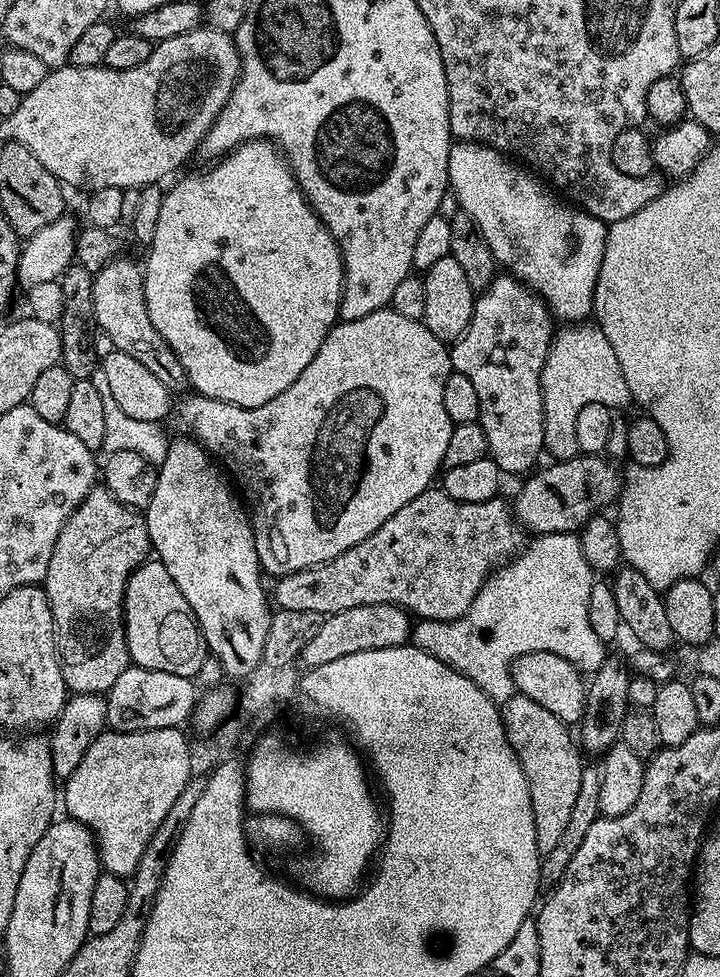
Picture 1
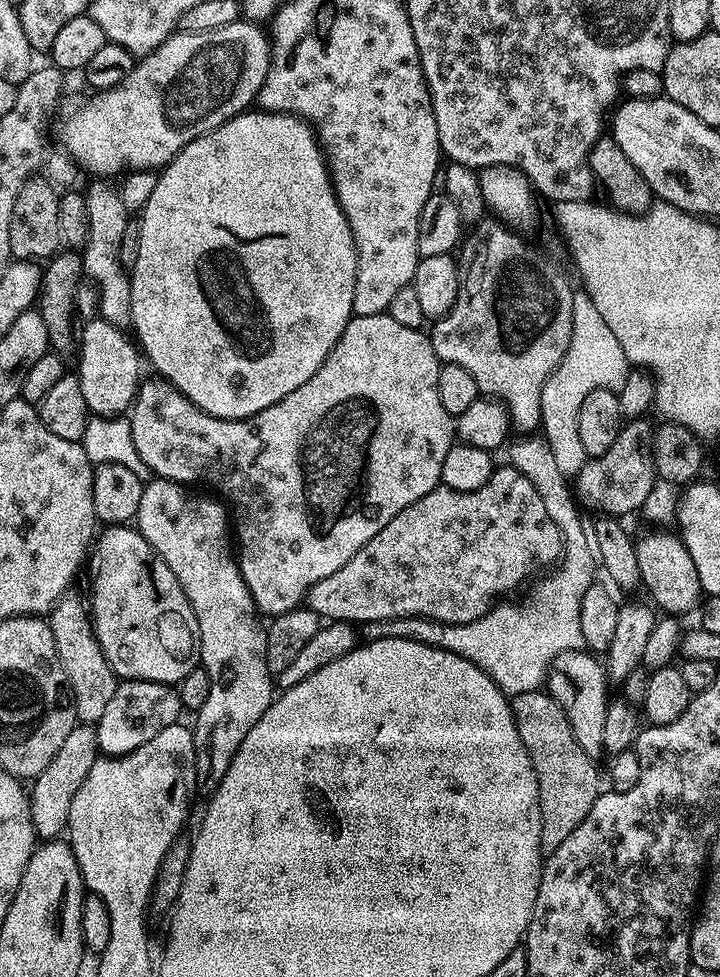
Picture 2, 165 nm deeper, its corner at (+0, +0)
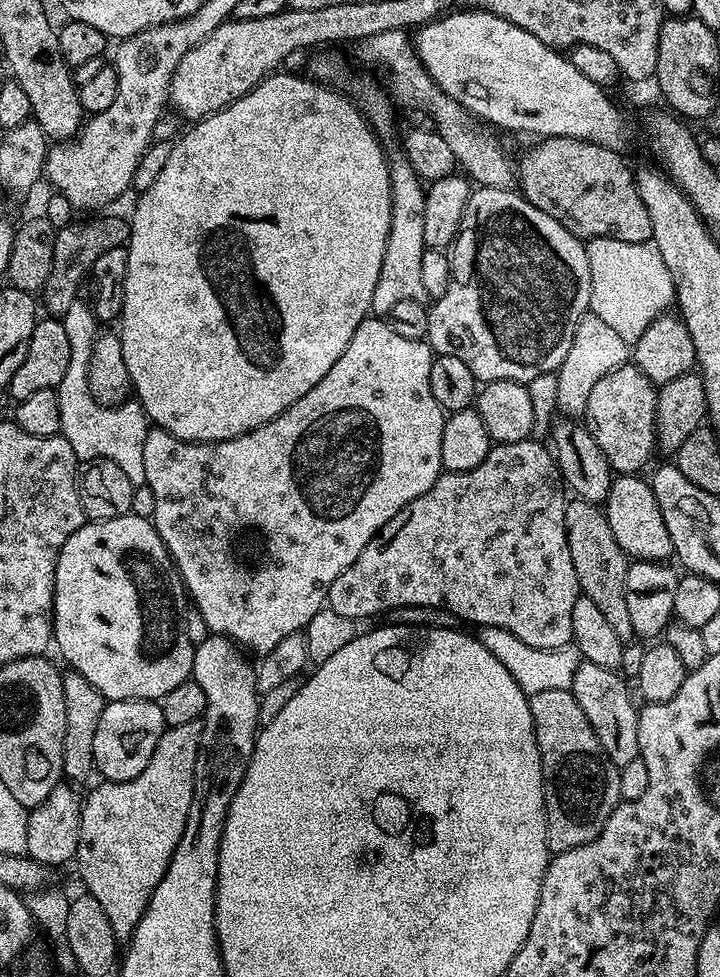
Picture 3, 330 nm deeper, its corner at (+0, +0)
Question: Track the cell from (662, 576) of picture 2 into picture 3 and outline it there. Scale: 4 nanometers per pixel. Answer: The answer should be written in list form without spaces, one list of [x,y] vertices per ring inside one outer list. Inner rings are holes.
[[[640,474],[617,475],[602,507],[610,522],[610,531],[614,533],[614,539],[618,542],[618,546],[622,546],[628,557],[633,561],[664,562],[673,555],[670,530],[666,530],[666,518],[662,518],[662,510],[658,510],[658,498],[654,498],[651,483],[642,477]]]

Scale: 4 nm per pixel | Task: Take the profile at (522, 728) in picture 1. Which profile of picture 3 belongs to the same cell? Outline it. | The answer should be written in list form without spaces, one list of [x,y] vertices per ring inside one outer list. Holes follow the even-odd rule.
[[[538,690],[529,695],[528,701],[544,771],[544,813],[549,853],[574,850],[574,846],[586,846],[586,842],[594,842],[594,838],[602,834],[610,814],[621,803],[620,769],[608,761],[608,756],[598,742],[598,734],[594,734],[594,726],[590,726],[590,718],[586,718],[572,691]]]

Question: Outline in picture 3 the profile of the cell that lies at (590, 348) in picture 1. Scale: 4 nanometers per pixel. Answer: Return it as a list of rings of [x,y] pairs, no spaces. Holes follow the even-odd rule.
[[[587,312],[579,320],[575,328],[574,342],[571,343],[570,351],[563,359],[558,376],[558,402],[557,407],[561,413],[576,418],[583,415],[586,401],[593,390],[595,383],[610,370],[618,369],[627,363],[630,356],[629,343],[619,337],[617,333],[602,318]]]

